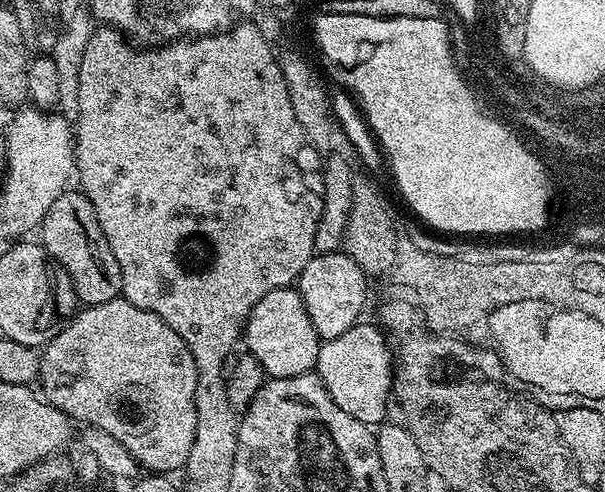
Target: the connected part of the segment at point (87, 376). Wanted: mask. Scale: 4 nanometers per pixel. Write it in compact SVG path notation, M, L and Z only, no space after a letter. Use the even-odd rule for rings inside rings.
M122 297L105 301L105 305L84 306L73 316L71 322L61 329L61 333L57 333L57 337L50 339L47 346L42 348L39 356L37 387L48 403L61 409L61 413L68 415L76 424L105 429L105 433L117 437L117 441L121 441L121 445L125 445L125 449L133 453L133 457L144 472L175 473L171 471L182 472L186 468L189 461L189 449L193 449L193 437L197 429L197 413L195 412L197 365L193 361L193 353L189 353L189 345L185 345L185 341L181 341L181 337L177 337L177 333L173 333L173 329L169 329L169 325L165 325L161 317L157 317L157 313L149 313Z

